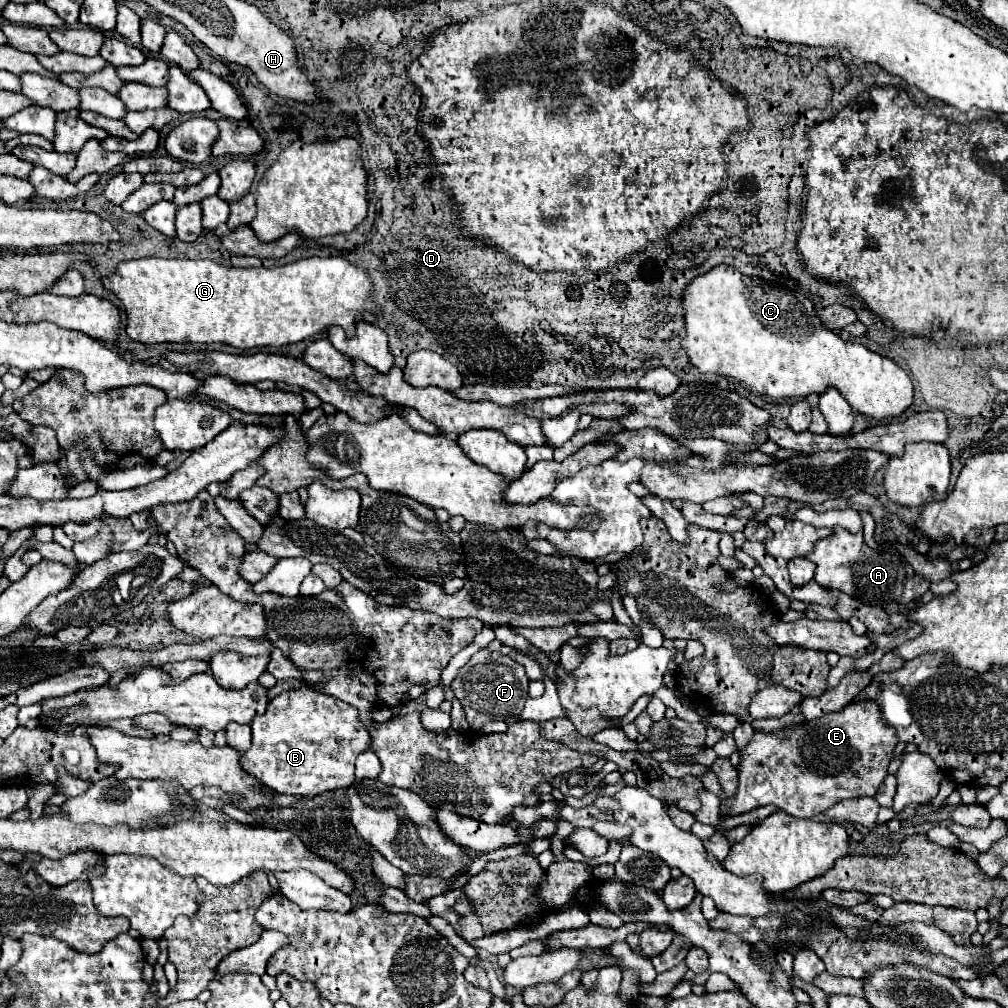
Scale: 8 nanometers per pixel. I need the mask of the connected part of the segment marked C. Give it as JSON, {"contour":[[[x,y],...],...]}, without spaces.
{"contour":[[[716,265],[686,285],[682,291],[682,309],[686,325],[682,349],[686,351],[688,361],[702,373],[734,377],[756,393],[764,393],[774,399],[804,399],[812,393],[824,393],[826,387],[836,387],[852,405],[852,409],[874,419],[898,417],[914,401],[912,381],[902,367],[860,343],[844,341],[838,333],[828,331],[820,323],[814,311],[814,303],[788,287],[770,283],[760,277],[746,277],[730,265]]]}

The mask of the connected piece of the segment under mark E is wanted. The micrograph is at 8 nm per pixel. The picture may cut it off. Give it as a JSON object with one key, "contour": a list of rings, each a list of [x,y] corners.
{"contour":[[[862,699],[846,705],[842,711],[804,721],[796,725],[792,737],[786,737],[782,729],[774,733],[754,731],[752,741],[740,751],[740,783],[730,803],[732,817],[762,805],[776,805],[792,817],[810,819],[848,797],[872,797],[888,775],[896,743],[896,729],[882,719],[878,703],[872,699]]]}

